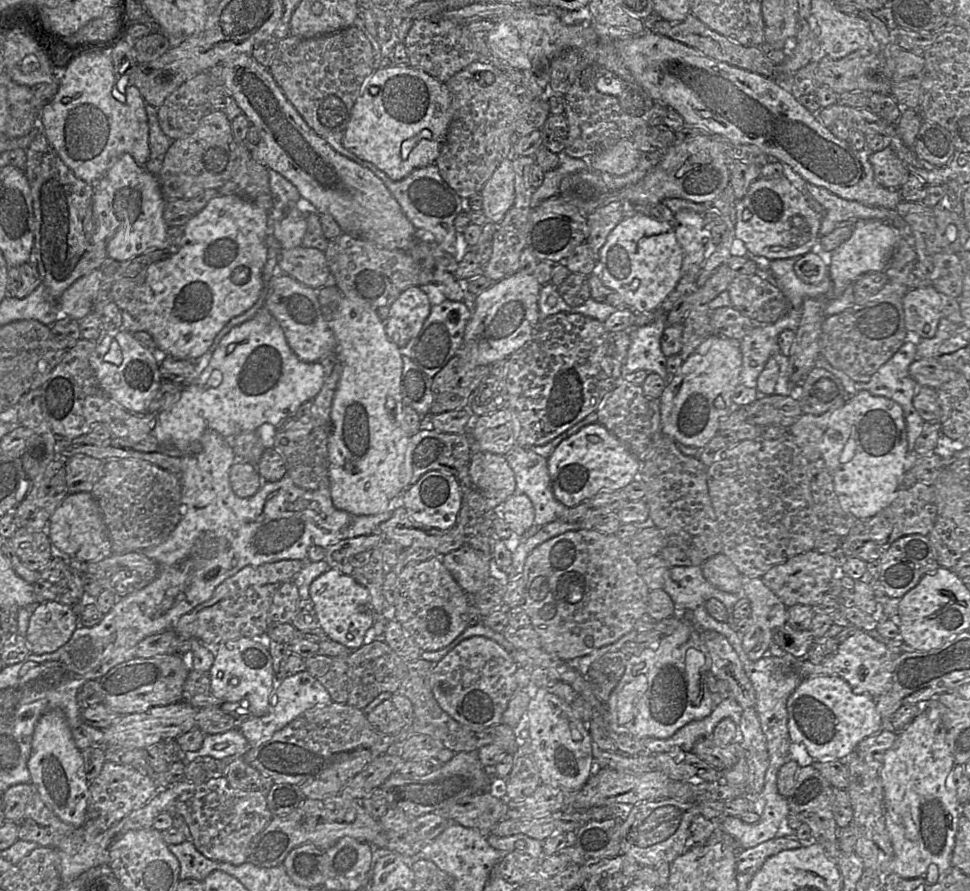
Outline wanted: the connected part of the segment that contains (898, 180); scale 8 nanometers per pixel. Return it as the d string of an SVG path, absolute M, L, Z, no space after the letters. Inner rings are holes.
M889 146L879 152L870 152L868 160L873 167L876 181L888 189L900 189L910 172Z

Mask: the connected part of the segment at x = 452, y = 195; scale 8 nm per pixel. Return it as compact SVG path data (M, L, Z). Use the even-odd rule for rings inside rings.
M326 141L341 155L370 169L384 183L415 228L416 239L434 242L443 250L453 255L458 263L462 260L464 254L468 252L468 247L464 243L462 233L458 233L454 226L456 217L463 212L462 198L443 180L435 163L414 169L404 179L394 181L372 163L358 158L349 150L346 152L341 149L339 143L342 142Z

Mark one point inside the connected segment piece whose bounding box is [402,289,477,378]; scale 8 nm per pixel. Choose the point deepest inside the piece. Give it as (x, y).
(441, 336)

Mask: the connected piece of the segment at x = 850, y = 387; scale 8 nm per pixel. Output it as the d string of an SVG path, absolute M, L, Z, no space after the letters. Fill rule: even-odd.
M905 341L899 350L883 366L881 366L876 373L872 375L868 382L856 382L852 380L843 371L832 366L821 354L819 354L815 362L816 367L826 369L833 373L841 381L845 391L849 395L856 395L860 391L868 391L876 396L887 397L901 405L905 413L906 428L908 433L906 471L912 469L915 459L918 456L915 451L915 443L918 436L921 434L924 422L913 405L913 398L921 386L918 385L918 383L909 374L909 367L916 360L916 349L917 345L910 341Z

